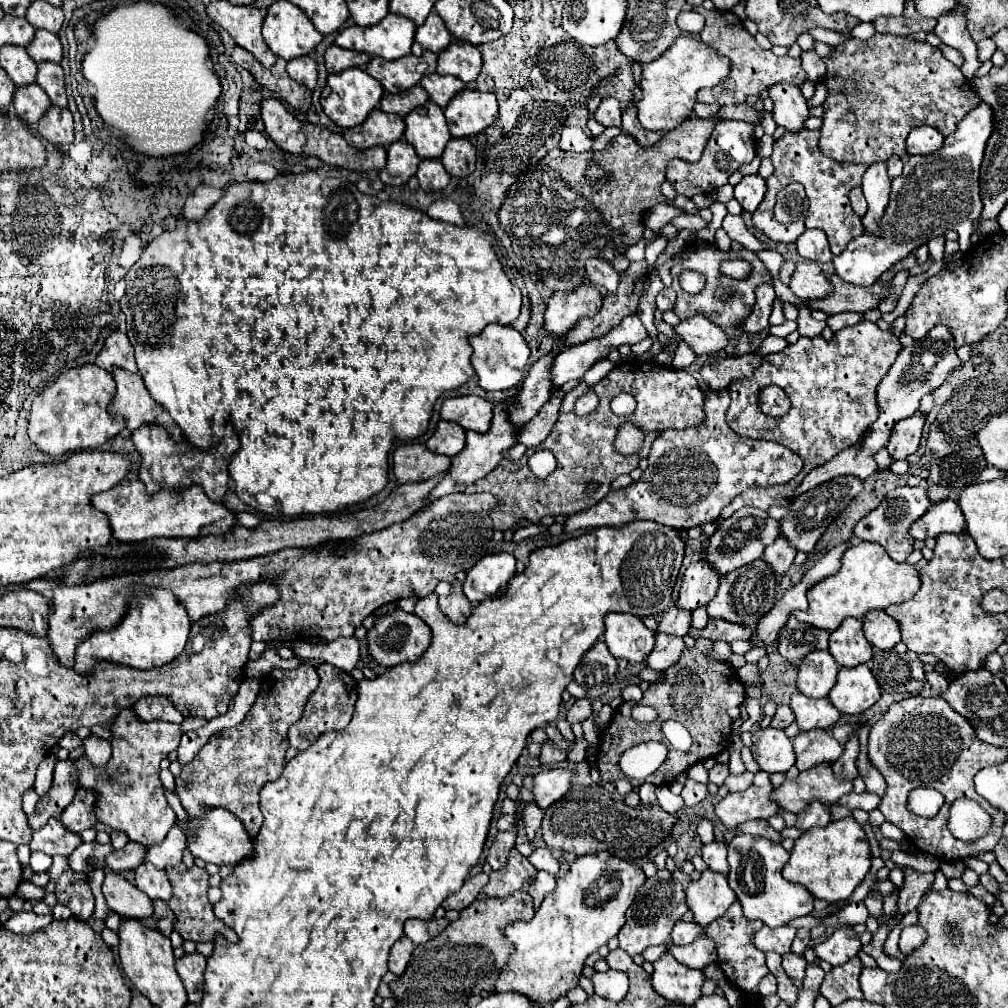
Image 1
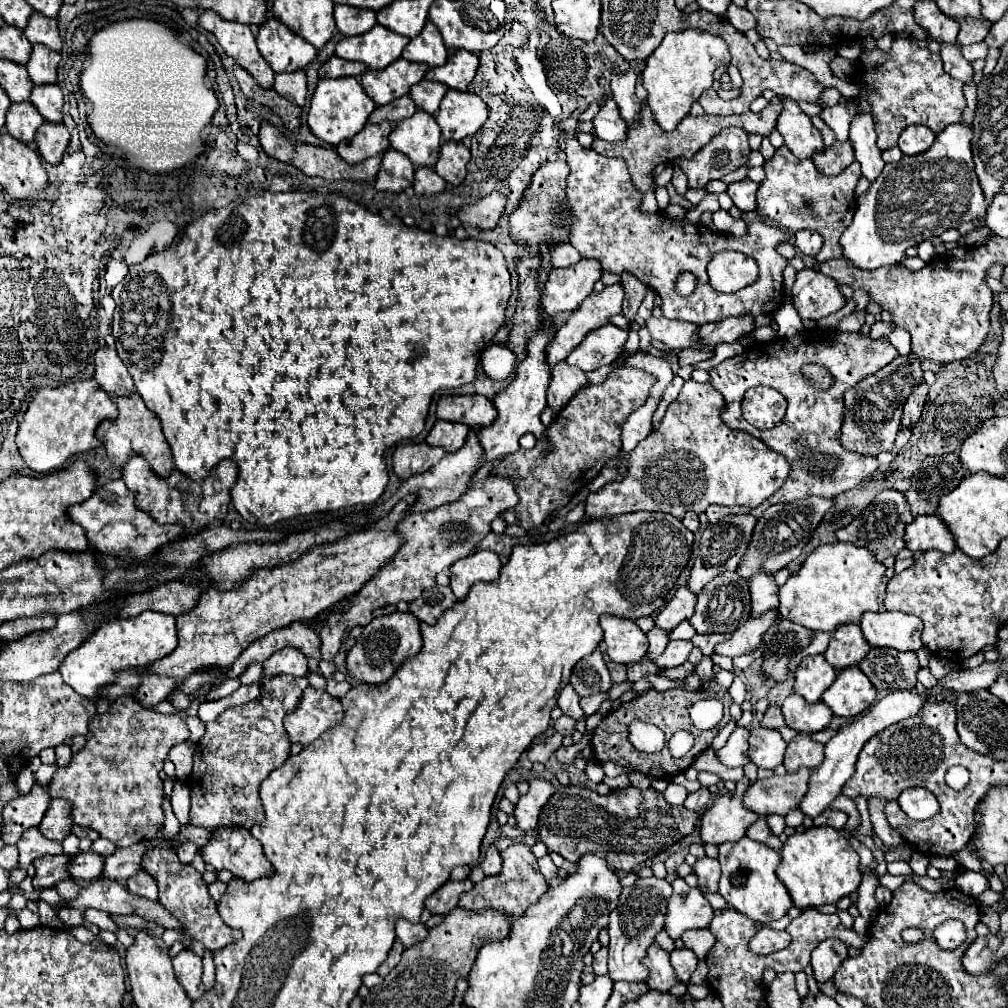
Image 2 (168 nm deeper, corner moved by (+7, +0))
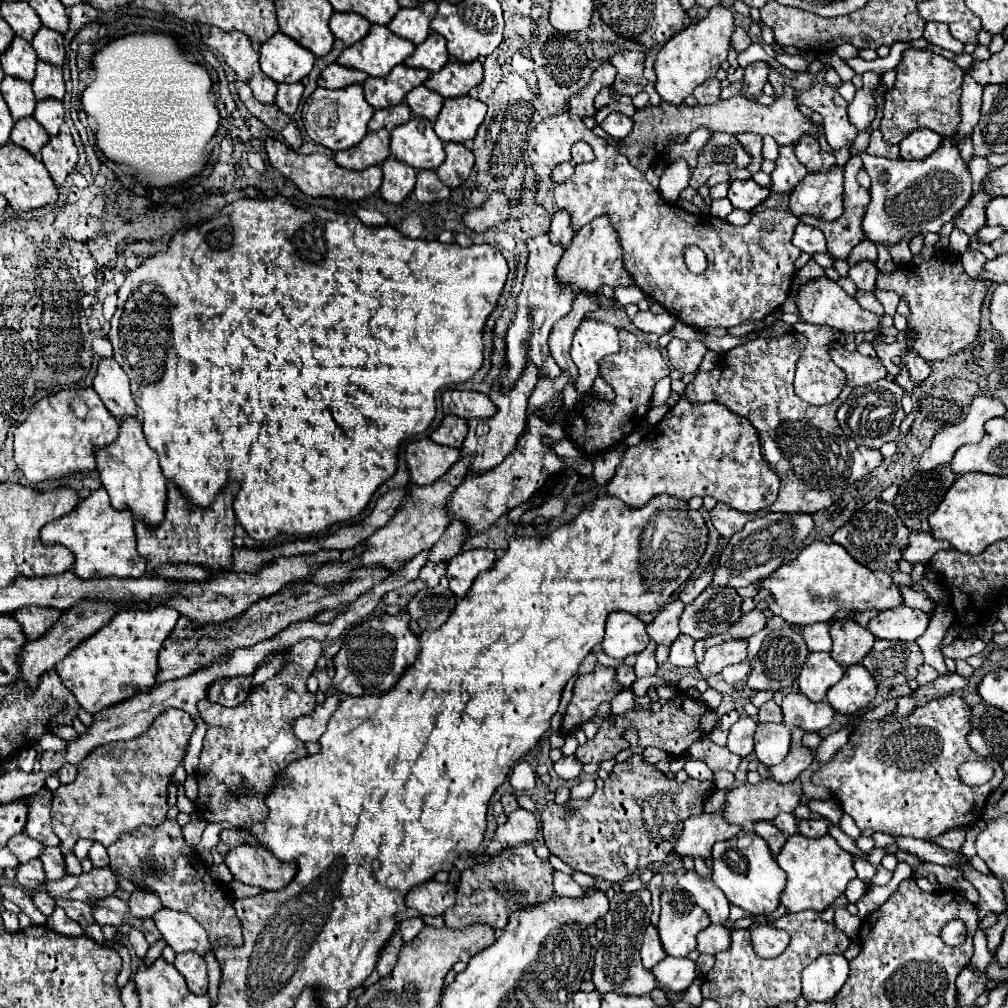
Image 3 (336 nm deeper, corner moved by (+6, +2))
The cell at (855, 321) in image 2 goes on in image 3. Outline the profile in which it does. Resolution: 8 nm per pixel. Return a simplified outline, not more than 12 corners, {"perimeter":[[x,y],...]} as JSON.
{"perimeter":[[857,290],[857,300],[865,310],[883,316],[883,306],[873,292]]}

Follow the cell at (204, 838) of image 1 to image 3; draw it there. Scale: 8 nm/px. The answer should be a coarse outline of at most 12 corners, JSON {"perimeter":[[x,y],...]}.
{"perimeter":[[231,848],[225,864],[235,880],[281,890],[297,874],[295,862],[267,848]]}

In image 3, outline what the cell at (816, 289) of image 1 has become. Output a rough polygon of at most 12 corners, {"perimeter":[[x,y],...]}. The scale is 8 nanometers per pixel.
{"perimeter":[[831,278],[799,290],[797,308],[811,324],[839,332],[881,328]]}

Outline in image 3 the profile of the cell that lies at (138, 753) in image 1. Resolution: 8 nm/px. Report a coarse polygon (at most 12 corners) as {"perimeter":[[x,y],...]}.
{"perimeter":[[169,708],[53,792],[65,854],[167,816],[195,720]]}

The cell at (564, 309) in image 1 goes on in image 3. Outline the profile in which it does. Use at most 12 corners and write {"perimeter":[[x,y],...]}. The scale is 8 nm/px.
{"perimeter":[[607,216],[575,232],[557,280],[575,290],[631,286]]}

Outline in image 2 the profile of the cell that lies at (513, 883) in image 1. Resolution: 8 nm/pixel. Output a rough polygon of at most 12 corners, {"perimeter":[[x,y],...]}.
{"perimeter":[[526,844],[502,854],[502,872],[460,896],[468,910],[522,916],[548,882]]}

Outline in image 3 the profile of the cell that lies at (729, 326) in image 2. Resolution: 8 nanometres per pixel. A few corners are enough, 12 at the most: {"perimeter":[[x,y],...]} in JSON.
{"perimeter":[[671,340],[669,366],[697,372],[707,348],[703,342]]}

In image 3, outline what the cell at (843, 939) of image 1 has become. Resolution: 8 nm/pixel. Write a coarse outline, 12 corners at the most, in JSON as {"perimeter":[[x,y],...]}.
{"perimeter":[[843,954],[803,970],[807,1002],[831,1002],[849,976]]}

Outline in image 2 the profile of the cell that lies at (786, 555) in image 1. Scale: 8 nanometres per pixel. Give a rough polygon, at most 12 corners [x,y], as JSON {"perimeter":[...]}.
{"perimeter":[[758,570],[750,578],[752,616],[778,606],[774,574]]}

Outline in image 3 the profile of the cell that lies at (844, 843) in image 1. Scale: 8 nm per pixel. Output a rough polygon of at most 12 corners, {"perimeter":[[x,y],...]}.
{"perimeter":[[829,834],[789,836],[781,904],[823,912],[857,874]]}

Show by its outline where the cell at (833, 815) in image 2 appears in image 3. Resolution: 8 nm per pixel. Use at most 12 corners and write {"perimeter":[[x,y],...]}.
{"perimeter":[[801,820],[799,834],[825,836],[829,820]]}

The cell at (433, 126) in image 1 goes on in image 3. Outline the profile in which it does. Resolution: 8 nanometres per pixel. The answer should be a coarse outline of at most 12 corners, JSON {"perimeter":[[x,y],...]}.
{"perimeter":[[421,116],[393,128],[391,154],[415,170],[437,170],[443,142]]}

